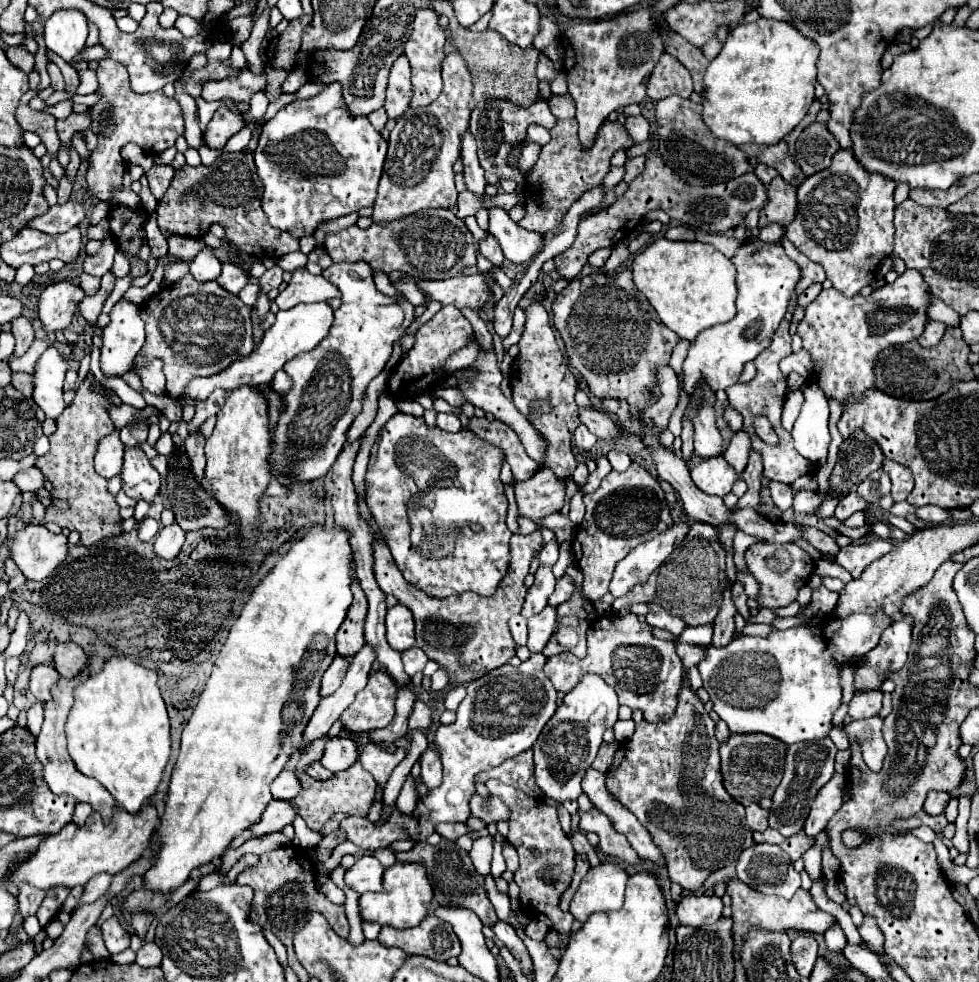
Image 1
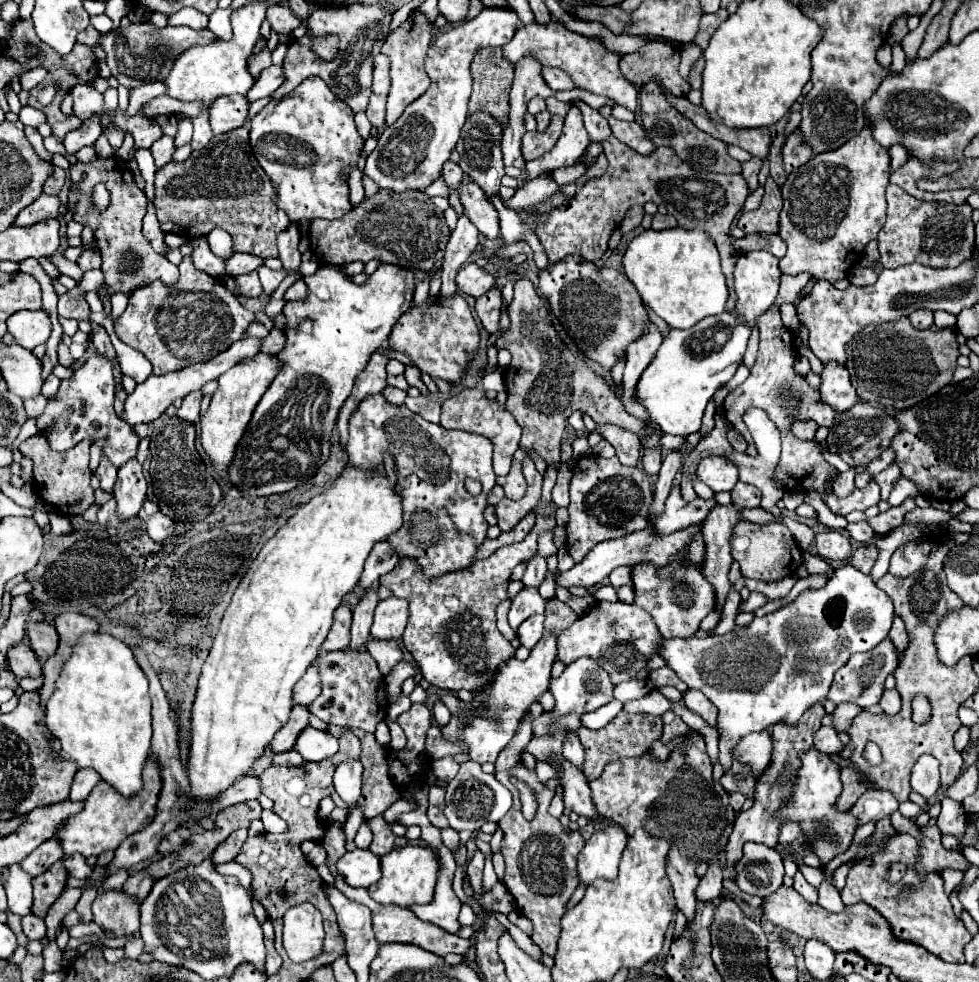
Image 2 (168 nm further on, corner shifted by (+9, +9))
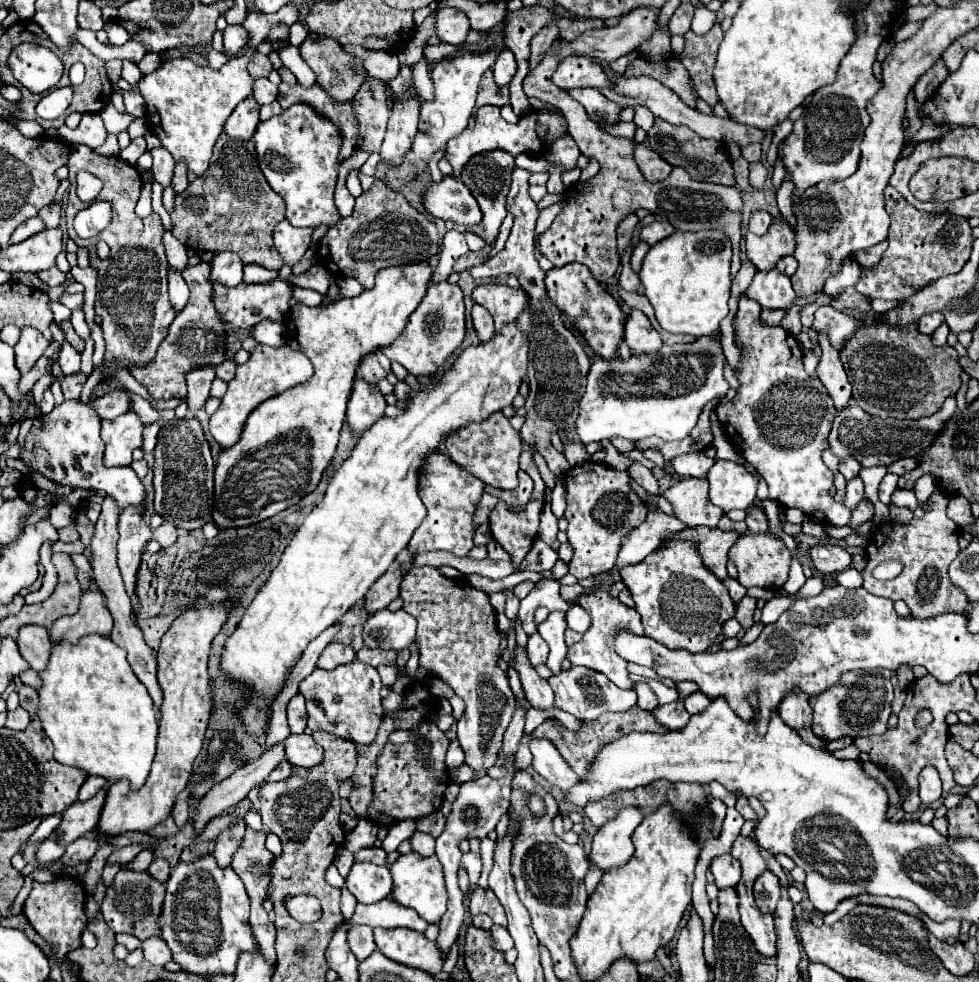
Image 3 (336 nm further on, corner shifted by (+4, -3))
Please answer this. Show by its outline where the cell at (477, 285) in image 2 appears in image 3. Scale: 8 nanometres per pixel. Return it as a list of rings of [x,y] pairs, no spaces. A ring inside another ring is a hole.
[[[501,284],[477,286],[473,290],[473,300],[491,312],[497,330],[517,320],[519,312],[531,306],[529,296],[523,292],[523,288],[509,288]]]

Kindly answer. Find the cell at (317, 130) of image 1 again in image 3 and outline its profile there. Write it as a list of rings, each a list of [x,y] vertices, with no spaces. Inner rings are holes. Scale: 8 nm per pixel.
[[[293,104],[283,114],[273,116],[267,122],[259,122],[253,140],[255,140],[255,152],[257,152],[261,172],[265,174],[269,186],[287,204],[287,220],[293,226],[319,226],[319,224],[335,226],[341,218],[337,214],[337,208],[335,208],[335,202],[333,202],[333,190],[335,190],[337,172],[339,172],[337,154],[339,154],[339,146],[341,146],[337,128],[329,120],[323,120],[311,106]]]

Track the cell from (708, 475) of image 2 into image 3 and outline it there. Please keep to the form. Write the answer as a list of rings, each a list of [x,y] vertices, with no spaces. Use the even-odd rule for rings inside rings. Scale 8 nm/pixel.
[[[717,460],[709,470],[709,498],[723,512],[741,508],[747,510],[755,502],[757,478],[743,464]]]

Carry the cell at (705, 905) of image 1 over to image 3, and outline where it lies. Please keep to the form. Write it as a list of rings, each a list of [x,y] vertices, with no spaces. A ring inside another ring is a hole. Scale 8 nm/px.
[[[727,852],[727,854],[715,856],[715,860],[711,862],[711,872],[715,876],[717,888],[729,888],[739,882],[741,864]]]

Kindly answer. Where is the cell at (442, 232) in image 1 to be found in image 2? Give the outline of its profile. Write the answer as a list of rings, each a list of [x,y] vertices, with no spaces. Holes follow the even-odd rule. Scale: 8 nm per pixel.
[[[380,190],[372,198],[364,198],[362,204],[352,208],[346,216],[338,220],[314,220],[310,224],[310,248],[312,252],[326,264],[348,264],[348,262],[370,262],[374,258],[396,264],[406,270],[432,270],[438,260],[444,258],[446,244],[450,240],[452,230],[448,228],[444,214],[432,204],[430,196],[424,192],[402,192],[402,194],[390,194],[388,190]]]

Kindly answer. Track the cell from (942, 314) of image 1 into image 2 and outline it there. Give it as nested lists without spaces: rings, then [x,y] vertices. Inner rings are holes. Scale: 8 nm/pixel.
[[[934,312],[934,324],[938,328],[952,328],[956,324],[956,316],[950,312]]]

